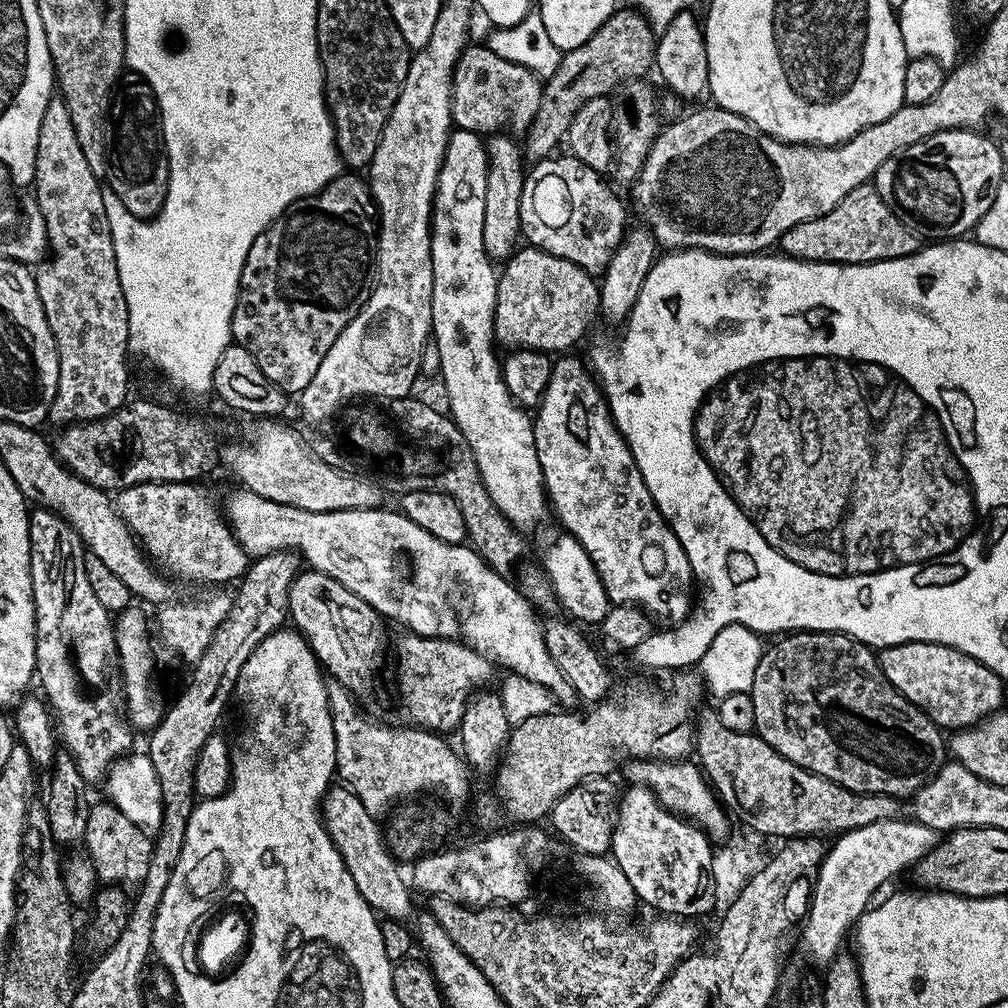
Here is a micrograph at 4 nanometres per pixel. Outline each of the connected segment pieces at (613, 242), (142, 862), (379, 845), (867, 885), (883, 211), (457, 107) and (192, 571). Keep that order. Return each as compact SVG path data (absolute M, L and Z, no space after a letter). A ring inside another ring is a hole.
M565 154L561 160L556 159L549 158L531 165L531 180L522 190L520 203L520 231L523 239L530 242L531 247L574 262L589 274L603 273L613 252L626 239L624 208L619 198L604 185L605 177L601 173L571 154ZM548 200L557 200L560 204L548 204ZM552 215L556 215L556 221L546 225L536 236L536 220L544 224L548 216Z
M109 802L93 803L88 809L83 847L88 847L86 856L96 868L97 881L108 886L138 886L150 870L153 837L130 822L122 810Z
M342 784L329 787L322 805L322 816L324 827L332 836L336 849L342 854L342 860L346 862L346 868L350 870L354 884L368 899L369 906L393 921L403 921L403 916L412 912L412 896L408 893L410 884L405 873L404 876L400 873L401 865L396 857L388 851L388 842L382 831L381 821L372 816L370 810L366 810L366 806L362 806L358 794L354 794Z
M884 819L841 833L834 846L827 849L815 873L816 884L804 928L804 942L813 960L821 966L836 958L846 930L849 931L867 911L874 892L902 870L911 869L939 843L939 833L934 829L904 819Z
M869 182L850 190L834 210L814 218L810 222L798 222L778 242L778 248L783 255L792 256L795 260L813 260L819 264L869 264L870 262L882 262L883 260L893 260L909 256L919 252L922 247L921 237L915 227L904 224L886 202L882 202L882 194L878 194L875 183Z
M469 43L464 53L461 54L460 61L456 64L456 74L452 78L452 120L455 127L477 134L485 134L484 132L496 134L504 129L512 134L527 133L544 94L544 84L540 80L541 77L537 73L531 72L526 66L510 62L506 58L494 54L492 48L483 43L480 44Z
M196 482L139 484L115 493L114 503L143 551L153 561L161 560L173 572L173 577L212 584L222 579L228 568L229 578L239 581L248 571L250 557L227 524L221 505L219 508L215 498L207 496L200 486Z

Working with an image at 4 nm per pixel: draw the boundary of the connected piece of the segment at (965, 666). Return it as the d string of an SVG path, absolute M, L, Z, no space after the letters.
M909 640L906 644L887 645L879 649L878 655L888 681L942 730L970 728L1005 707L1005 681L957 648Z

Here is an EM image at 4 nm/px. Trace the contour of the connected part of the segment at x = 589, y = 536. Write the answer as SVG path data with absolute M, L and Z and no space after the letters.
M576 354L561 355L553 363L550 382L534 416L534 447L542 466L551 511L560 519L560 528L573 536L584 547L586 554L590 554L613 605L635 604L653 617L660 616L664 623L661 625L682 624L694 608L694 577L690 562L658 510L624 435L616 428L597 377L590 371L589 365L587 368L572 355Z

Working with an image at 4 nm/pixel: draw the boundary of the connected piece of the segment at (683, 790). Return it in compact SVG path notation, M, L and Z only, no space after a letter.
M632 760L629 763L628 776L633 785L640 785L648 788L655 794L661 806L667 808L672 813L683 817L687 821L691 821L697 827L701 828L709 837L716 836L727 837L730 832L730 824L728 828L728 816L723 812L721 801L718 799L713 787L708 783L703 771L695 763L692 762L653 762L650 760Z

